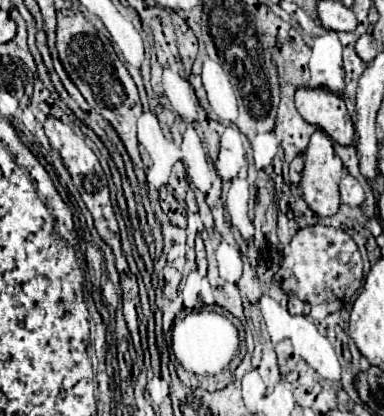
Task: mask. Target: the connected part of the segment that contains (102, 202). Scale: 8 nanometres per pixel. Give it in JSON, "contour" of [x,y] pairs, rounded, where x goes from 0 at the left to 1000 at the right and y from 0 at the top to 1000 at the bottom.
{"contour":[[[125,279],[120,293],[115,293],[115,317],[135,346],[135,356],[146,356],[167,385],[167,399],[172,409],[182,413],[188,433],[193,433],[193,447],[203,452],[219,490],[229,495],[229,505],[240,510],[240,524],[245,524],[245,543],[255,553],[255,563],[266,567],[266,577],[292,596],[297,615],[302,615],[302,639],[307,639],[307,654],[323,659],[323,663],[339,663],[339,649],[333,649],[333,635],[328,635],[328,615],[313,596],[313,563],[307,563],[307,538],[302,538],[302,519],[297,519],[297,505],[292,505],[292,486],[286,486],[286,462],[281,462],[281,433],[266,413],[266,399],[250,380],[250,370],[224,351],[224,341],[198,327],[188,317],[188,308],[177,298],[167,298],[161,288],[141,284],[141,279]]]}

